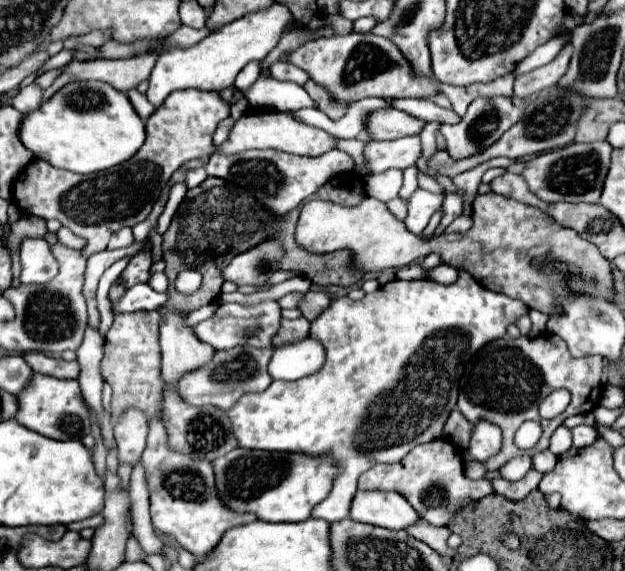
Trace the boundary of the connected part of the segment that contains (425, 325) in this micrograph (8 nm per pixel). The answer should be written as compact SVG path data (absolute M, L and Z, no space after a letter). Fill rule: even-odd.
M464 270L450 286L432 280L394 280L366 294L362 300L342 296L310 324L310 336L316 336L326 350L324 368L304 380L272 382L264 392L244 394L228 410L236 442L240 448L248 450L300 452L308 456L330 454L340 474L334 478L330 496L312 510L312 518L328 522L344 520L348 518L358 476L372 468L372 464L400 462L414 446L440 438L448 414L456 408L458 386L454 382L462 376L464 368L460 366L464 366L486 342L502 338L506 328L524 314L528 314L526 304L484 288Z

